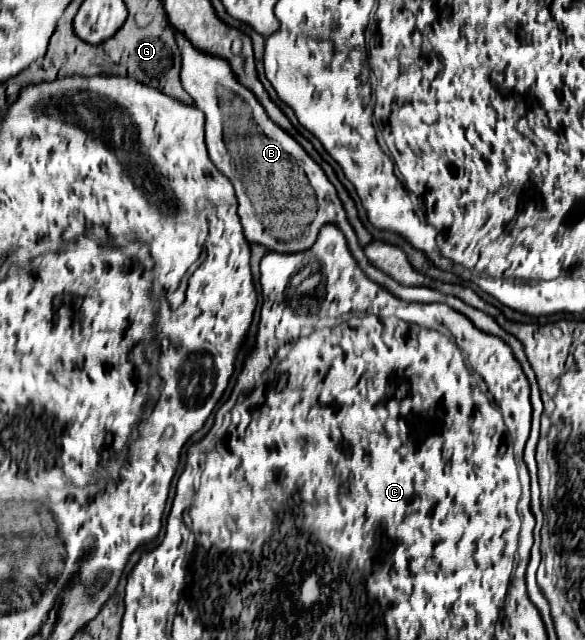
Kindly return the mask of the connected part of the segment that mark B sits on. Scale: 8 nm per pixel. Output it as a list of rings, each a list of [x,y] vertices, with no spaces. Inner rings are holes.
[[[175,33],[175,37],[183,55],[183,69],[181,69],[183,87],[195,99],[195,107],[203,111],[205,115],[205,143],[207,143],[209,157],[215,163],[215,167],[223,175],[227,175],[235,187],[235,195],[239,201],[239,217],[245,229],[245,237],[251,243],[263,245],[267,251],[273,251],[273,253],[301,253],[311,249],[323,225],[327,223],[337,225],[343,231],[355,261],[359,263],[359,267],[371,281],[385,287],[389,293],[393,293],[401,301],[445,303],[453,307],[455,311],[465,313],[465,317],[479,331],[503,339],[511,347],[515,359],[521,363],[523,373],[529,373],[531,367],[523,353],[523,345],[517,339],[513,339],[513,335],[505,333],[495,323],[493,317],[481,313],[479,309],[473,309],[471,305],[463,303],[457,297],[443,295],[435,289],[397,285],[397,281],[393,281],[391,277],[375,269],[367,261],[361,245],[357,243],[355,231],[345,217],[345,209],[337,197],[337,191],[329,183],[321,167],[303,151],[303,147],[293,137],[289,137],[283,129],[279,129],[277,125],[273,125],[273,121],[269,121],[267,113],[257,103],[255,95],[247,87],[237,83],[237,79],[233,77],[233,71],[229,69],[229,65],[225,65],[225,61],[221,61],[221,57],[205,57],[205,53],[197,53],[197,49],[193,49],[193,45],[189,45],[189,41],[181,37],[181,33]],[[245,119],[255,121],[257,135],[245,133],[241,125],[245,123]]]

